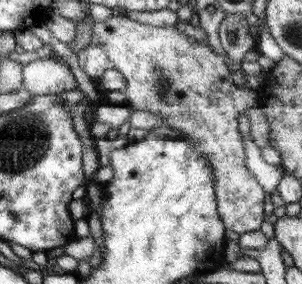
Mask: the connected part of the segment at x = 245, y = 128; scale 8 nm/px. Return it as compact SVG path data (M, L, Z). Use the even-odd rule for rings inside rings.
M245 111L238 116L238 123L240 123L240 133L242 133L246 167L265 189L265 192L271 195L276 191L284 169L282 165L272 165L264 160L260 152L261 147L258 147L252 139L250 120Z

